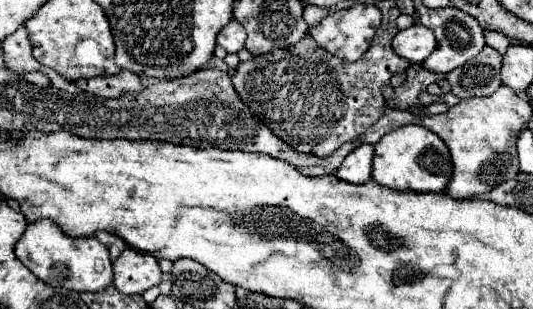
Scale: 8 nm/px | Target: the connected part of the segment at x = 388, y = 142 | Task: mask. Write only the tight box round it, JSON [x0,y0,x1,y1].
[373,125,451,193]

